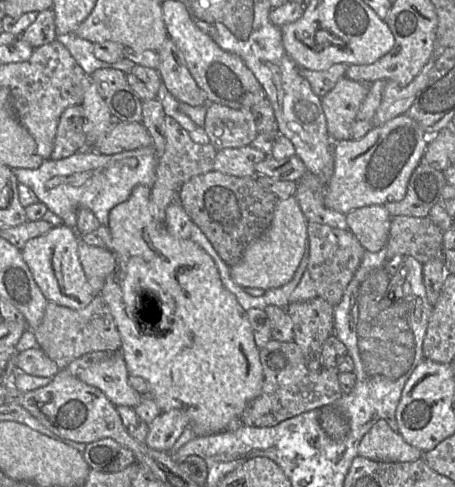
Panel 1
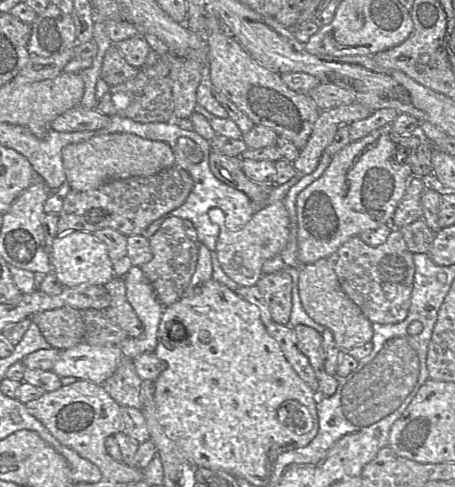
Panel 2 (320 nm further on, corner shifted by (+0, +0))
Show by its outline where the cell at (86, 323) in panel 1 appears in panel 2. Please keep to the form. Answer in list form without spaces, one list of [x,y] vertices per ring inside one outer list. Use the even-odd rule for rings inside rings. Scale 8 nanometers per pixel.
[[[114,277],[104,285],[110,296],[110,304],[102,309],[104,316],[127,332],[129,337],[138,337],[143,324],[126,298],[124,278]]]

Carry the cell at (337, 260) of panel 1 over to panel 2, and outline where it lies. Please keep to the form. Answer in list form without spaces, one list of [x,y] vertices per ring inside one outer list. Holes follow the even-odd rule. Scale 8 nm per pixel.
[[[393,228],[387,240],[378,246],[369,246],[359,236],[344,242],[327,260],[332,265],[345,294],[374,324],[402,322],[409,313],[414,285],[413,253],[399,229]]]

